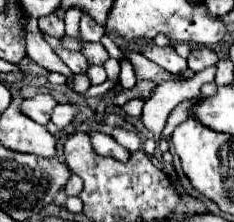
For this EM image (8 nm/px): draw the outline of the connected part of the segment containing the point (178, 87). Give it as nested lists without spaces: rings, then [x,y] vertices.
[[[208,67],[200,73],[196,73],[192,79],[184,83],[160,83],[152,91],[152,97],[146,99],[144,109],[142,109],[142,121],[146,129],[154,133],[154,137],[160,137],[164,129],[164,121],[168,119],[170,111],[186,99],[194,99],[200,95],[200,87],[208,81],[214,81],[216,77],[216,67]]]

